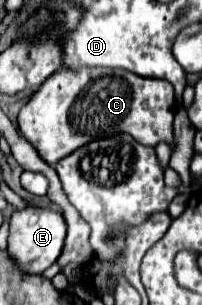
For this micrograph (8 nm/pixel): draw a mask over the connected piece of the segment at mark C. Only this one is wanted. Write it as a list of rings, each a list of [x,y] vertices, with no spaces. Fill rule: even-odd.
[[[61,67],[21,109],[19,133],[35,147],[47,165],[55,167],[59,159],[67,157],[81,145],[113,133],[129,133],[135,141],[151,147],[159,141],[169,141],[173,145],[171,125],[175,107],[173,87],[165,79],[139,77],[123,69],[83,67],[79,71],[71,71]]]

